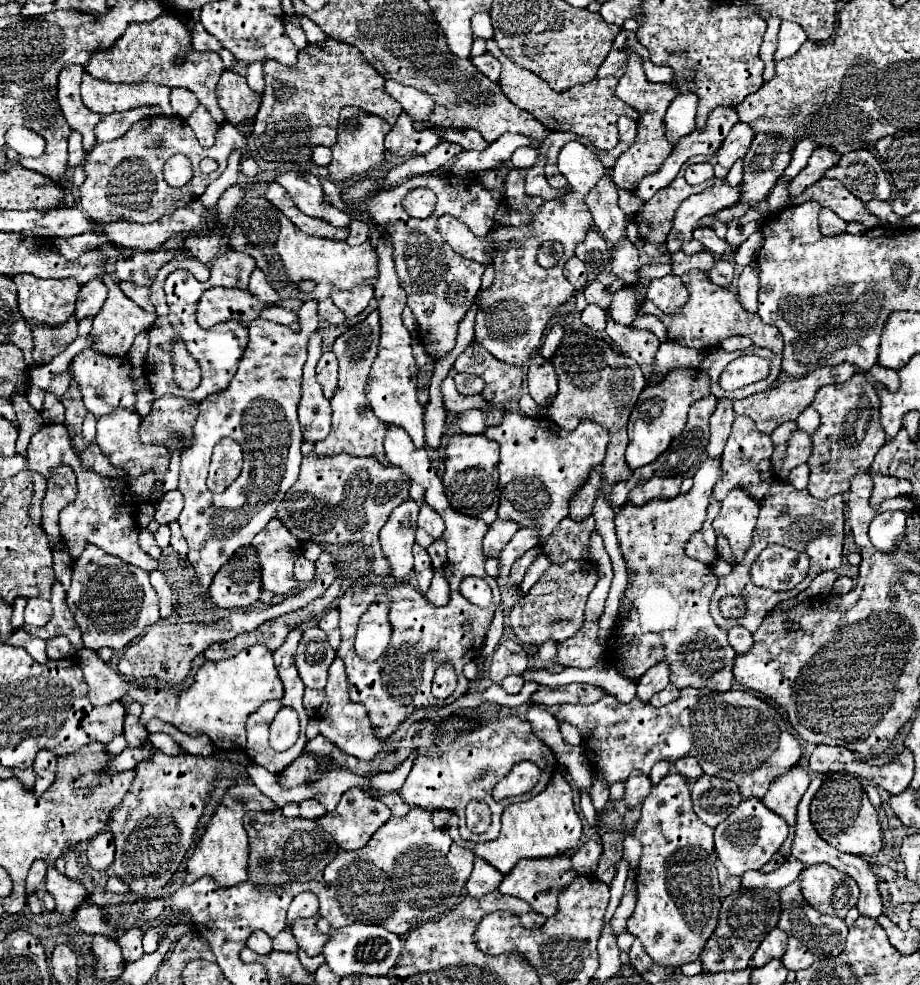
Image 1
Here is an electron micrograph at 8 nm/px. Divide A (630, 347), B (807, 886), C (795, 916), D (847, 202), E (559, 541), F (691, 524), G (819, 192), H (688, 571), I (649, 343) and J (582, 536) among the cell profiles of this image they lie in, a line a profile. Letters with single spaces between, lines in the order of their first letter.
A I
B
C
D G
E J
F H

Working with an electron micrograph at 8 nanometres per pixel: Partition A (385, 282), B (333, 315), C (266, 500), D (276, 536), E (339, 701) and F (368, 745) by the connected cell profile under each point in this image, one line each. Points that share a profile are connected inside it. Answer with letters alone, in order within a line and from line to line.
A
B
C
D
E F

